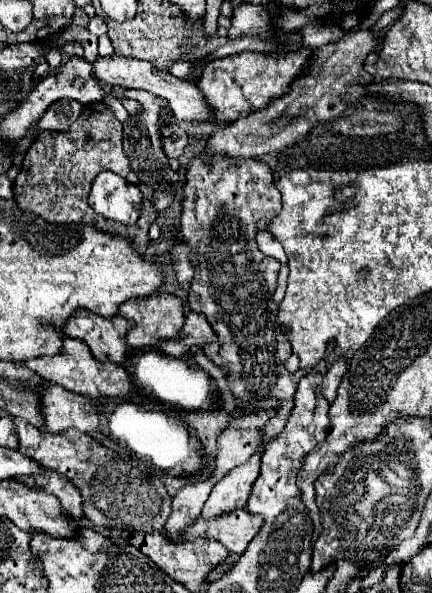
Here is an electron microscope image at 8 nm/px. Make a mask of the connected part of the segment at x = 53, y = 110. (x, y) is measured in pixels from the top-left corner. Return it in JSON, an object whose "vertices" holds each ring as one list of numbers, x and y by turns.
{"vertices":[[66,99,56,101,42,115,40,127,50,131,66,131,78,119,80,111,82,111,82,105,78,101,66,101]]}

